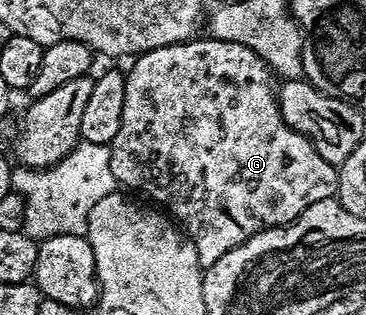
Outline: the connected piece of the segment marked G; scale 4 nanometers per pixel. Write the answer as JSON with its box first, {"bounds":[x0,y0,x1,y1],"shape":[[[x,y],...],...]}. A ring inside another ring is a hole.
{"bounds":[110,38,338,269],"shape":[[[193,38],[184,41],[183,44],[171,44],[149,52],[141,52],[131,61],[132,69],[127,69],[124,77],[126,106],[122,106],[122,126],[118,126],[118,134],[114,134],[110,145],[110,170],[114,174],[117,185],[125,189],[133,188],[136,192],[145,192],[150,199],[157,200],[152,202],[170,213],[171,219],[178,222],[188,239],[194,242],[194,250],[198,250],[198,262],[201,269],[206,269],[214,266],[214,262],[218,262],[222,254],[234,250],[234,246],[246,242],[246,238],[258,234],[262,229],[280,228],[283,224],[297,220],[302,210],[314,206],[314,202],[333,199],[336,195],[338,168],[337,165],[326,162],[326,158],[322,158],[322,154],[318,154],[318,150],[314,150],[312,143],[302,134],[286,126],[280,113],[278,92],[274,84],[272,88],[274,73],[263,58],[254,50],[250,50],[250,46],[242,46],[238,42],[200,39]]]}

